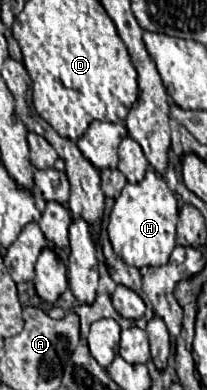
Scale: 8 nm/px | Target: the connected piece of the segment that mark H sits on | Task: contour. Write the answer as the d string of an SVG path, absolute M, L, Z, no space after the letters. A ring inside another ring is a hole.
M153 168L147 170L143 182L127 184L115 198L113 210L109 214L107 234L115 254L135 268L143 266L163 266L175 248L175 226L177 226L177 198L169 190L165 178Z

